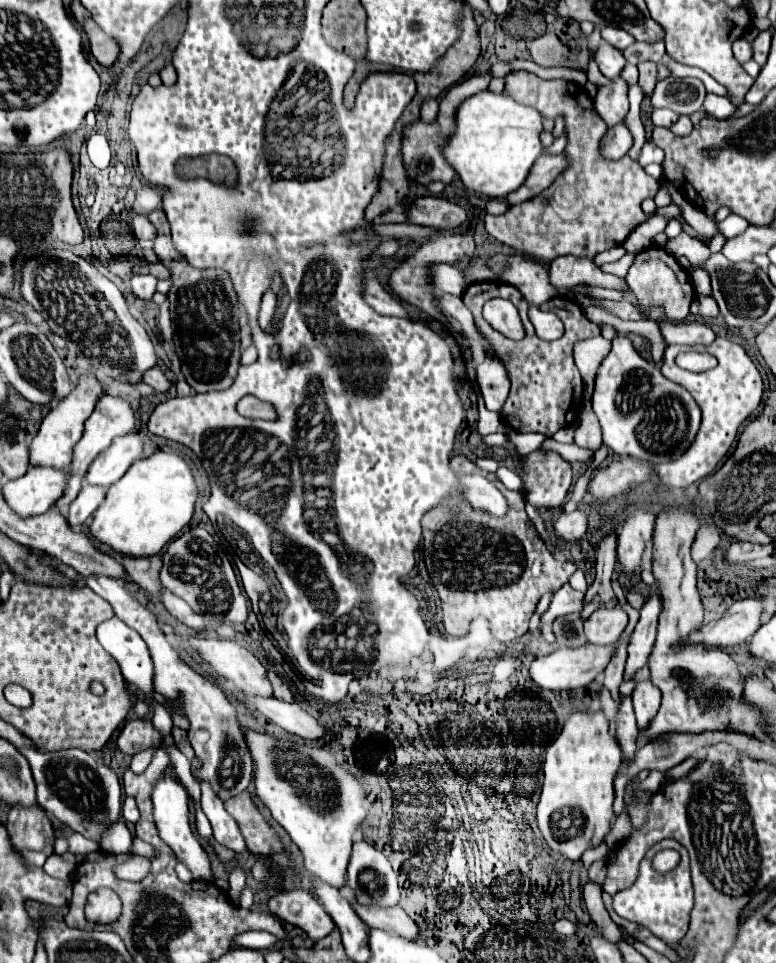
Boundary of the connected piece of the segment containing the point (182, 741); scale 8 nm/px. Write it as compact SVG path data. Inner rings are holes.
M173 728L173 738L175 738L175 744L177 744L177 748L189 758L189 760L193 760L193 748L189 746L189 740L187 740L187 736L185 736L187 732L185 730L181 730L181 728Z

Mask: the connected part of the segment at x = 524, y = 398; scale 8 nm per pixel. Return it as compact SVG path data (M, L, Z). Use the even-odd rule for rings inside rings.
M473 282L467 286L467 290L463 292L463 302L467 304L467 308L471 308L475 322L479 326L479 330L491 340L497 358L505 364L509 378L511 378L511 392L509 398L501 410L503 420L517 432L541 432L545 436L553 436L559 428L571 426L573 420L577 418L577 408L583 402L583 386L581 386L581 376L579 370L573 362L573 344L577 340L583 338L591 338L591 336L599 336L599 328L597 324L589 322L583 308L575 302L575 300L565 300L565 298L553 298L545 304L541 304L541 308L547 308L555 314L559 314L559 318L565 324L565 334L559 340L553 342L545 342L539 340L535 336L535 330L527 318L527 308L529 304L523 300L523 296L519 294L519 290L515 286L503 284L503 282ZM491 298L507 298L515 304L515 308L521 314L521 320L525 324L527 336L521 342L513 342L509 338L505 338L501 332L493 330L491 324L483 318L481 308L487 300ZM569 410L569 422L565 422Z

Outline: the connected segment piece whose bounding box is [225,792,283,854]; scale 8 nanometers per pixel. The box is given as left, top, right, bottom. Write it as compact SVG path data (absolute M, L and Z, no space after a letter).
M243 792L243 796L235 796L235 800L227 800L225 810L231 812L235 818L245 842L247 850L253 854L277 854L283 850L279 838L275 832L265 824L263 816L251 802L249 792Z

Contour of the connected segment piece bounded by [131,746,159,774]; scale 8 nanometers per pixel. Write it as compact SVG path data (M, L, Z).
M151 746L151 748L135 754L135 756L133 756L133 762L131 762L131 770L133 770L135 774L145 772L145 768L151 764L151 758L153 758L153 754L155 754L157 748L159 748L159 746Z

